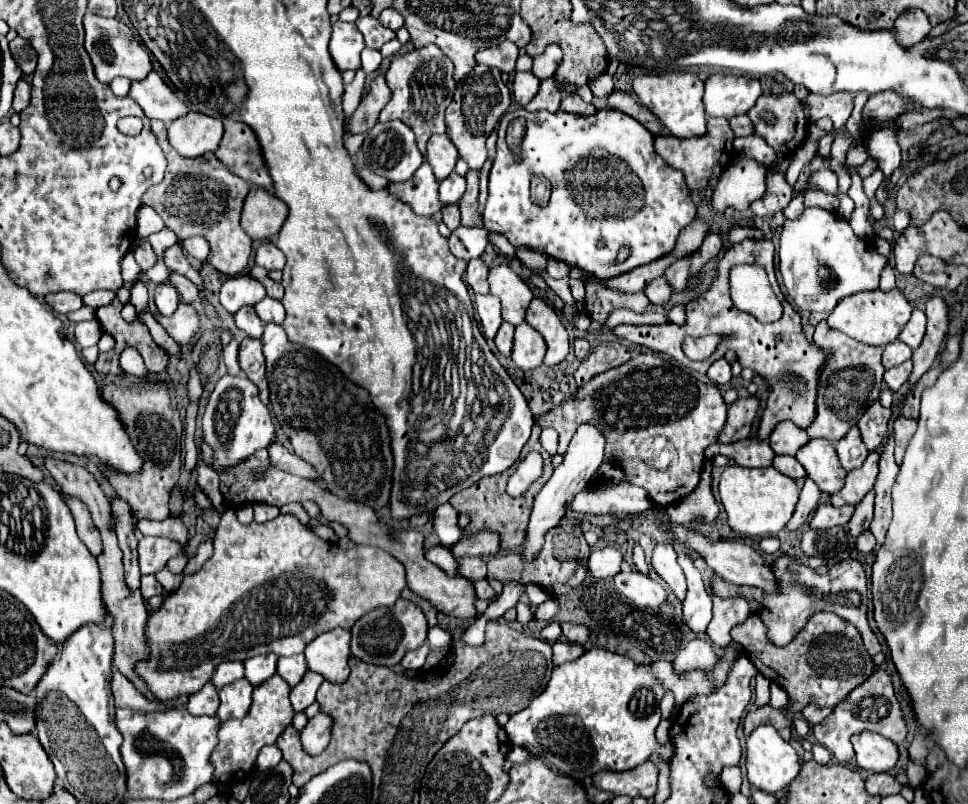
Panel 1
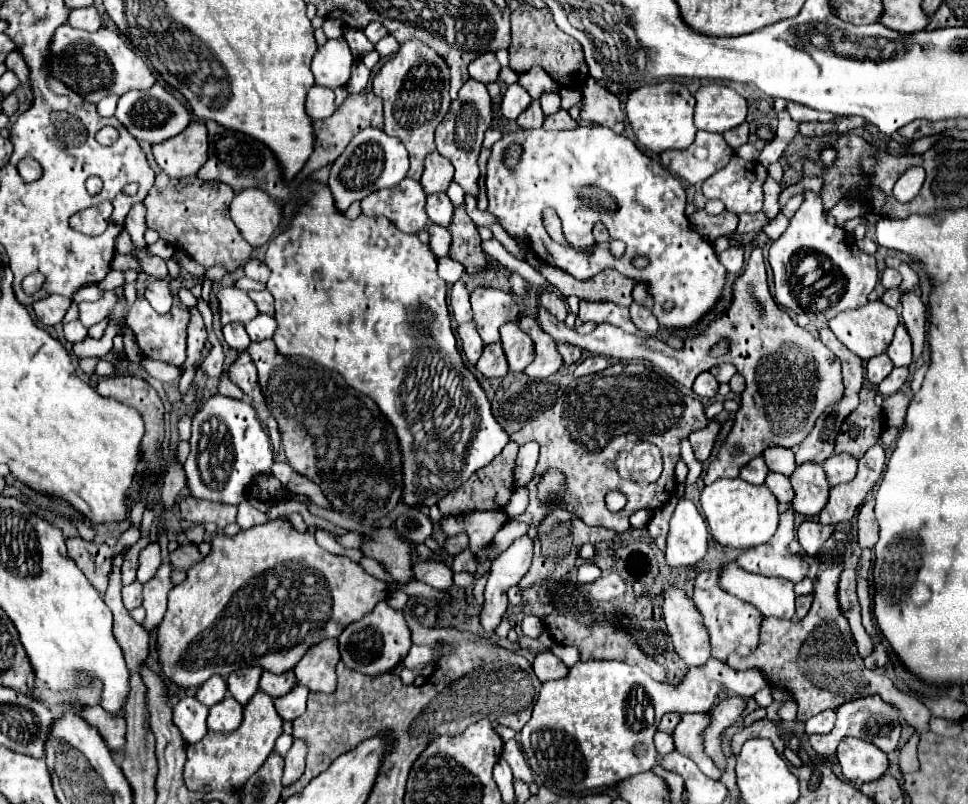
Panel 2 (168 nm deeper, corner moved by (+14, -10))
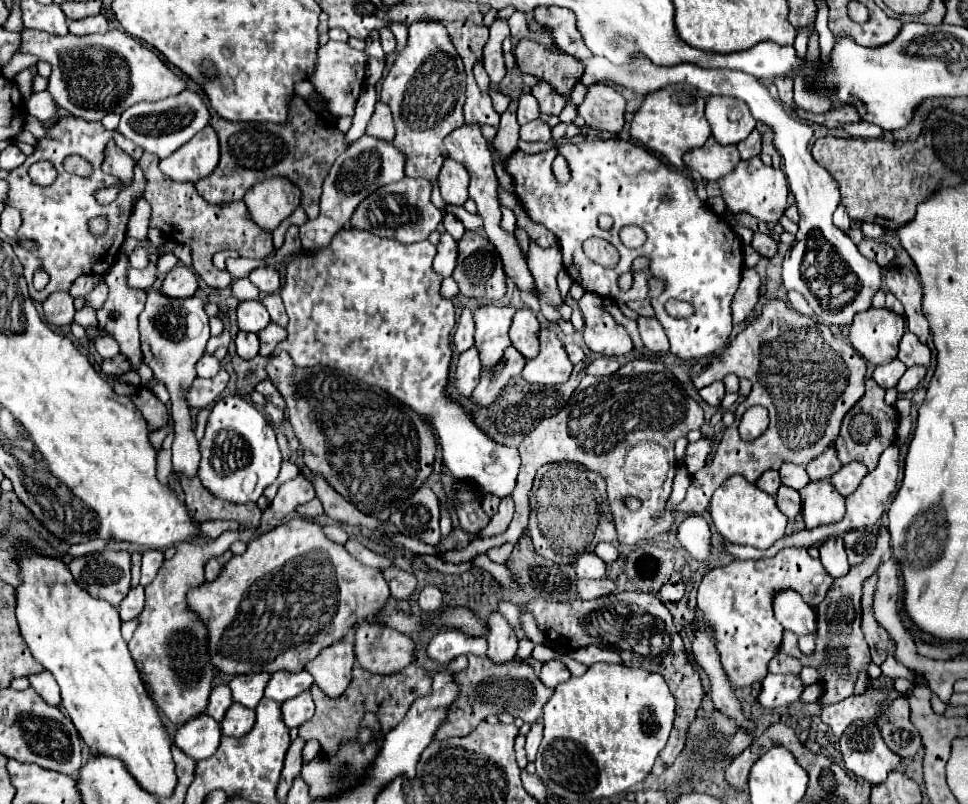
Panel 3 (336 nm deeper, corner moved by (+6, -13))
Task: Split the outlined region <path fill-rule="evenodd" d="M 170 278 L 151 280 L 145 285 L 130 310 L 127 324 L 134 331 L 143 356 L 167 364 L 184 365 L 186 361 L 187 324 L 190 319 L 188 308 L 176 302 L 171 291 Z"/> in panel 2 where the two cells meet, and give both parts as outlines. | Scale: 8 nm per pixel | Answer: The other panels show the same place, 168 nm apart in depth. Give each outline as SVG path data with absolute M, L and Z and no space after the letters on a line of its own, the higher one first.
M170 278L151 280L149 283L151 285L145 285L142 289L142 294L145 299L149 301L152 309L157 312L158 315L165 315L165 312L171 310L171 306L176 303L175 296L171 291Z
M139 294L136 300L130 310L127 310L127 324L134 331L142 355L167 364L184 365L186 361L186 328L190 319L188 308L176 302L174 306L171 306L169 312L165 312L165 315L158 315L143 294Z

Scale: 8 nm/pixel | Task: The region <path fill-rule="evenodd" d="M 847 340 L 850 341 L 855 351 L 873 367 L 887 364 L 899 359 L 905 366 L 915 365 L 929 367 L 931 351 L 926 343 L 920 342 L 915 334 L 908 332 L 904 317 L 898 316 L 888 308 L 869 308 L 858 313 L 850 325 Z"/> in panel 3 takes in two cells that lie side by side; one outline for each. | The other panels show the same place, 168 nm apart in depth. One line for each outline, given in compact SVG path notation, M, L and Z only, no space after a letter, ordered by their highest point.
M869 308L858 313L850 325L847 340L873 367L897 359L901 337L906 332L904 317L888 308Z
M906 330L899 343L897 359L908 367L915 365L929 367L931 355L926 343L920 342L915 334Z

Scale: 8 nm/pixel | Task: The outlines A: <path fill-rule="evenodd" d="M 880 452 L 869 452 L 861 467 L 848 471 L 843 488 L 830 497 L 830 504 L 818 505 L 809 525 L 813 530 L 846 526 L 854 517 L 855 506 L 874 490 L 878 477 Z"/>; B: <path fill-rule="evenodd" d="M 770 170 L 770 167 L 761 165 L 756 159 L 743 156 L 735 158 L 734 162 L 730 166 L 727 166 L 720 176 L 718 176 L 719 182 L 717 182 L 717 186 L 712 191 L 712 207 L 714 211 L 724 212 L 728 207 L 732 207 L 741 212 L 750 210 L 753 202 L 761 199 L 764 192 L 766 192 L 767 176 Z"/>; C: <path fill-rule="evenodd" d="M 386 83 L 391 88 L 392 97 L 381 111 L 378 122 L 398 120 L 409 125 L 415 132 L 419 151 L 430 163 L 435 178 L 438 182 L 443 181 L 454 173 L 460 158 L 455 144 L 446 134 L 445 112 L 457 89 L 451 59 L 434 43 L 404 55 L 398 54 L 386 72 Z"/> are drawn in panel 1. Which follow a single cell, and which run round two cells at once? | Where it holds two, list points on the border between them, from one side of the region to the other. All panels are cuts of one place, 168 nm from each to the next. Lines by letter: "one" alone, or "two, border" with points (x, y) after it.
A: two, border (829, 504), (838, 507), (846, 504), (854, 506)
B: one
C: two, border (445, 134), (434, 133), (428, 139), (425, 156)

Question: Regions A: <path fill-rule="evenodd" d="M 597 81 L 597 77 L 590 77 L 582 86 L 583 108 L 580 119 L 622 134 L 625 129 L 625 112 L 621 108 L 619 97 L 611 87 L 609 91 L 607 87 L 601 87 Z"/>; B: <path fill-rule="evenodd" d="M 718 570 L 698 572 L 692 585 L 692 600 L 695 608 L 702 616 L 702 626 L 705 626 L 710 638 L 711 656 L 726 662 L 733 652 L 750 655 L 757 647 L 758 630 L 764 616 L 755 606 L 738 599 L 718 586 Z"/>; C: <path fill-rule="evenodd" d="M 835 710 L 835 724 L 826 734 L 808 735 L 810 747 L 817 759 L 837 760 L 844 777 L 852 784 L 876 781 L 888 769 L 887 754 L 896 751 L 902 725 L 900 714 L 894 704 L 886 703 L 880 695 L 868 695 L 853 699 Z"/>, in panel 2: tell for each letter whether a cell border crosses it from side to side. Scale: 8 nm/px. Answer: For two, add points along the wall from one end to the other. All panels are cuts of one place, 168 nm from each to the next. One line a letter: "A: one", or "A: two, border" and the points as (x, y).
A: one
B: one
C: two, border (886, 754), (871, 742), (849, 736), (837, 745), (835, 759)

